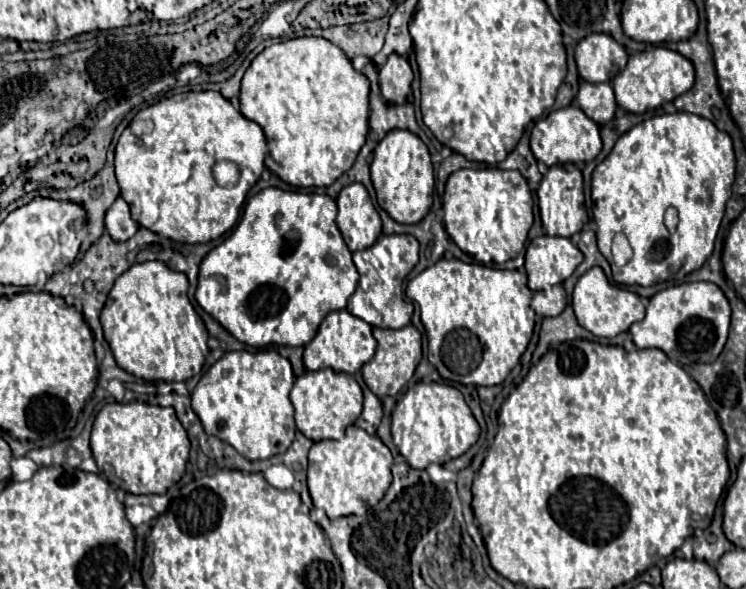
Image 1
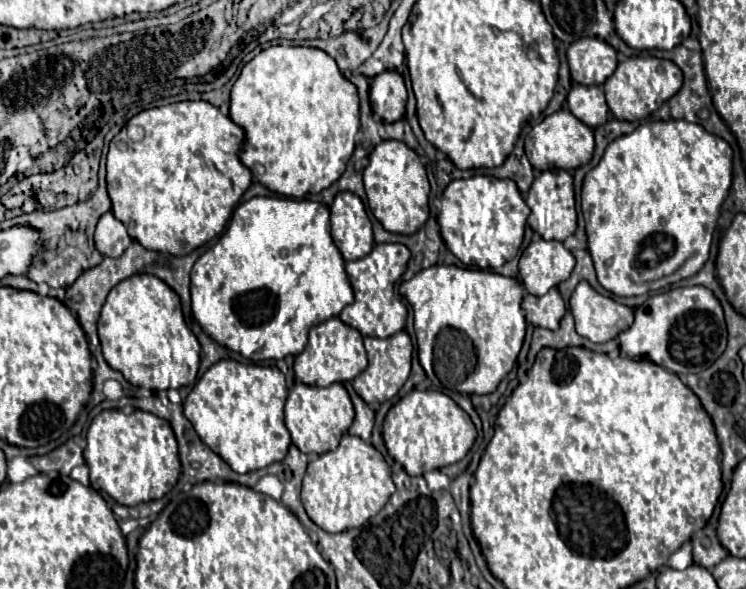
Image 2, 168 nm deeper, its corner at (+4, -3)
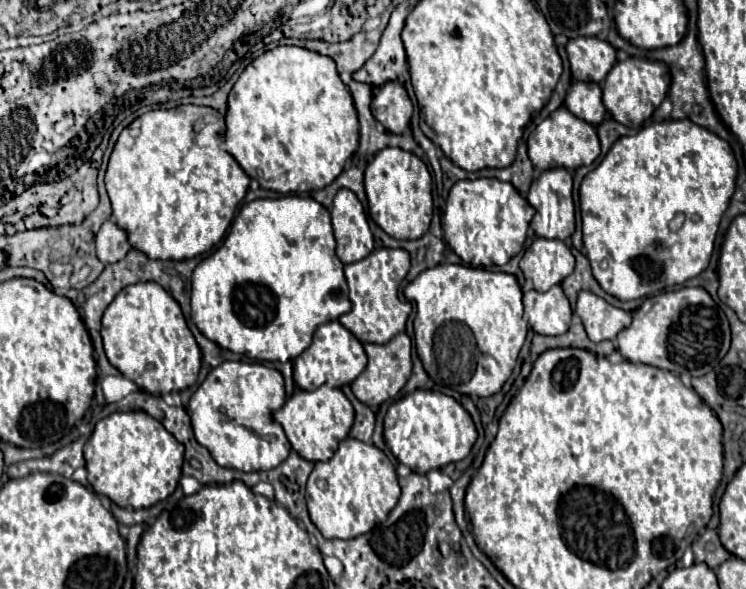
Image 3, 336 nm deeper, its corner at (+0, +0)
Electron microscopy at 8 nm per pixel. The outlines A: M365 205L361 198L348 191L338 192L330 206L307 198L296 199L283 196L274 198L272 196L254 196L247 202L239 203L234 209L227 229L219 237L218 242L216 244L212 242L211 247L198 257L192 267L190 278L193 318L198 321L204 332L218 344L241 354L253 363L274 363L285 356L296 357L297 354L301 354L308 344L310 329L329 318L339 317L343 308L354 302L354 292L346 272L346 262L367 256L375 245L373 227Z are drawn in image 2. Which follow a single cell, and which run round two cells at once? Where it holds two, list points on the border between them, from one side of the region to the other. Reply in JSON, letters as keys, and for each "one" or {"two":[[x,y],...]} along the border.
{"A":{"two":[[329,206],[330,235],[333,243],[346,261]]}}

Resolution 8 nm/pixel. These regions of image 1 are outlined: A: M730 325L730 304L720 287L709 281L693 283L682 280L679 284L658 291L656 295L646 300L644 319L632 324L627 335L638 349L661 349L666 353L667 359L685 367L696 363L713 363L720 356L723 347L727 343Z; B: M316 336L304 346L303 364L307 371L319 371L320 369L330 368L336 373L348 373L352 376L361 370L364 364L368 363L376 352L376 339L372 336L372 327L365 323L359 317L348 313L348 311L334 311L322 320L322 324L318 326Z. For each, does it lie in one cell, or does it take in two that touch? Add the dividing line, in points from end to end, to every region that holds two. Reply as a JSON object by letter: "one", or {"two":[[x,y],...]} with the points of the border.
{"A":"one","B":"one"}

